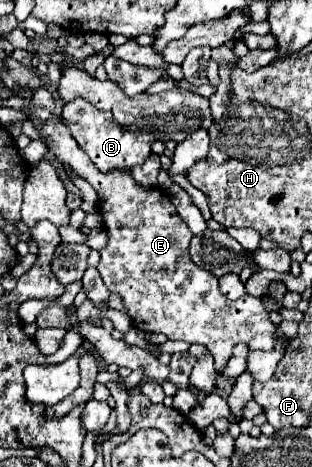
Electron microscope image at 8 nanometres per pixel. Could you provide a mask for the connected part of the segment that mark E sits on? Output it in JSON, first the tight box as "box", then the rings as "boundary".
{"box":[23,103,277,373],"boundary":[[[25,103],[23,111],[29,113],[29,117],[43,121],[41,127],[37,127],[37,131],[51,139],[49,149],[57,155],[57,159],[61,163],[65,163],[65,167],[71,167],[79,177],[87,179],[97,195],[99,195],[99,211],[105,219],[105,229],[109,233],[109,243],[105,249],[101,249],[101,261],[97,265],[97,271],[103,277],[103,283],[107,285],[107,289],[111,293],[121,295],[125,309],[133,321],[133,325],[145,333],[163,333],[173,341],[187,341],[187,343],[199,343],[205,345],[209,349],[209,353],[215,357],[215,367],[217,373],[227,365],[229,357],[231,357],[231,349],[237,343],[245,343],[251,351],[261,349],[261,351],[273,351],[275,343],[277,343],[277,325],[273,325],[273,321],[269,319],[269,311],[263,305],[261,297],[253,297],[249,293],[245,293],[241,299],[231,301],[227,299],[221,291],[219,291],[219,283],[217,277],[213,277],[213,273],[197,267],[191,257],[189,257],[189,241],[193,237],[193,233],[189,231],[189,227],[185,225],[185,221],[179,217],[177,209],[173,207],[169,195],[163,189],[145,189],[141,185],[135,183],[135,179],[131,177],[129,169],[117,169],[117,171],[109,171],[109,173],[101,173],[91,159],[79,149],[77,141],[73,139],[73,135],[69,133],[69,129],[55,117],[51,115],[47,109],[29,109],[29,103]]]}

